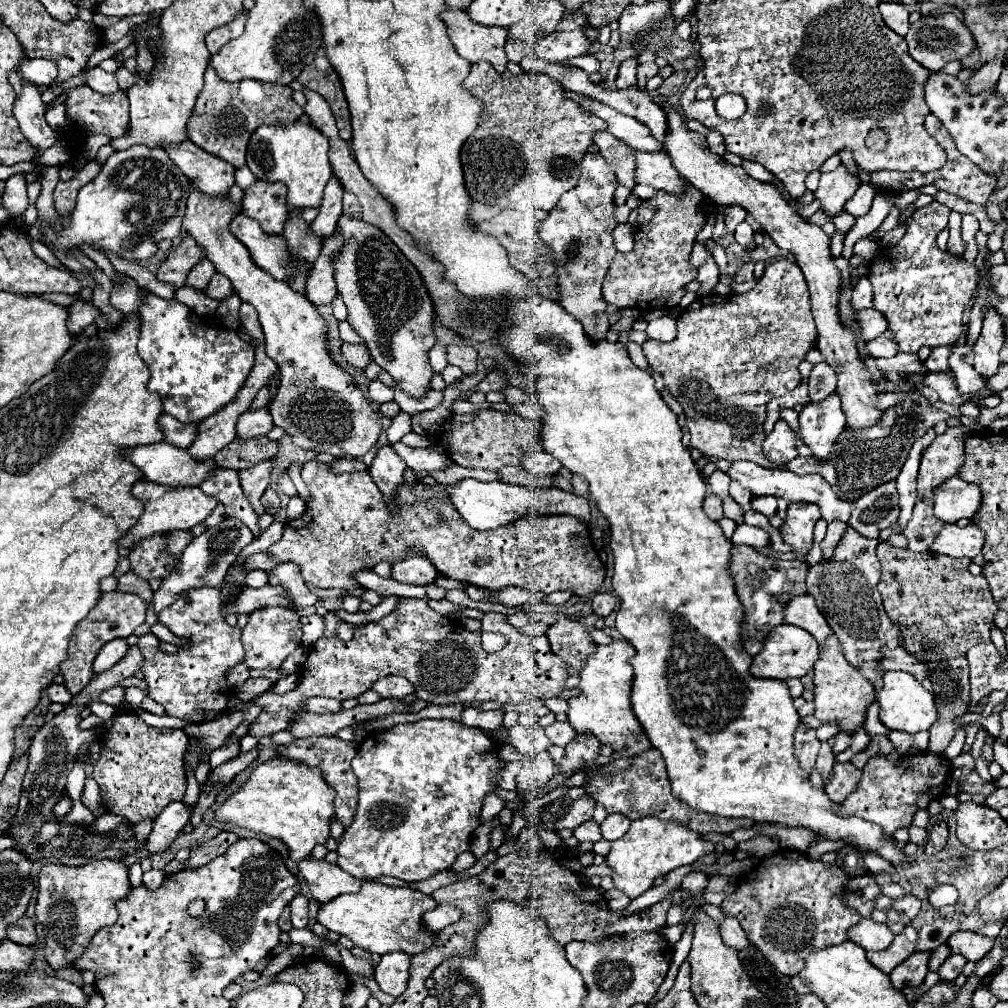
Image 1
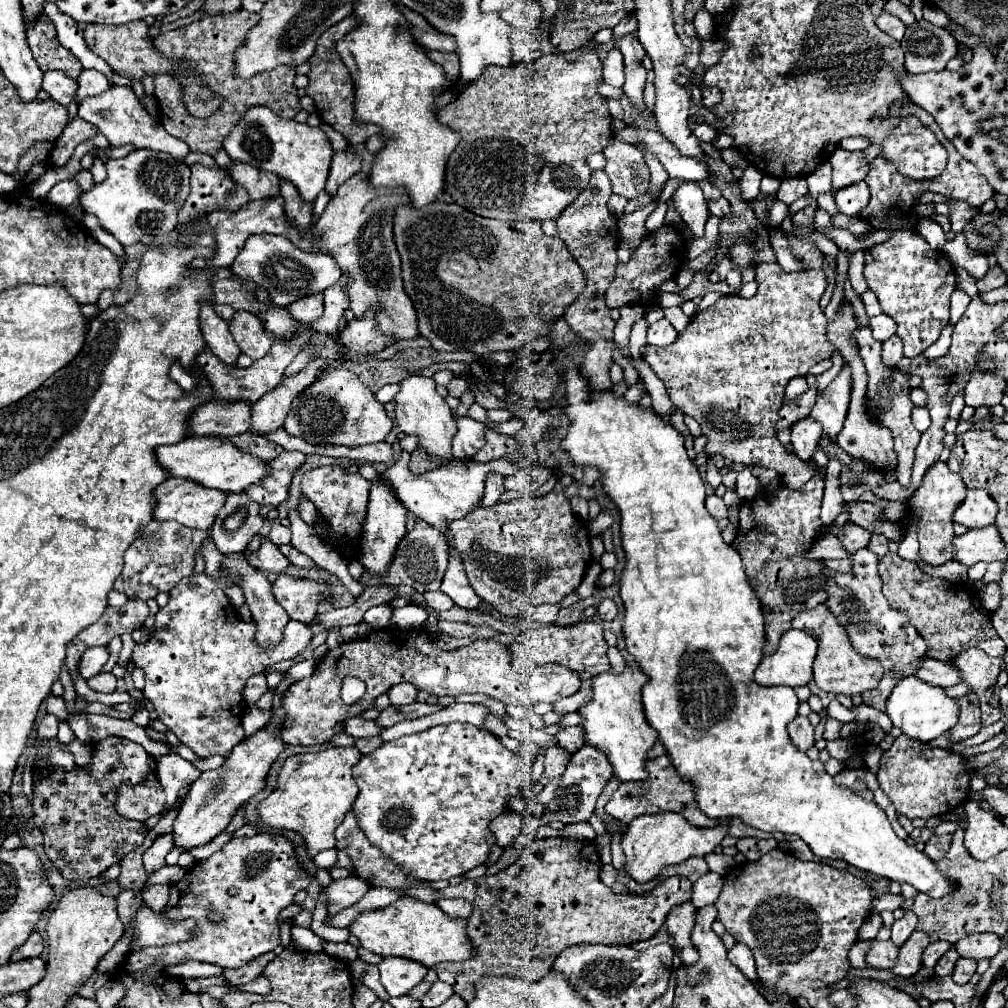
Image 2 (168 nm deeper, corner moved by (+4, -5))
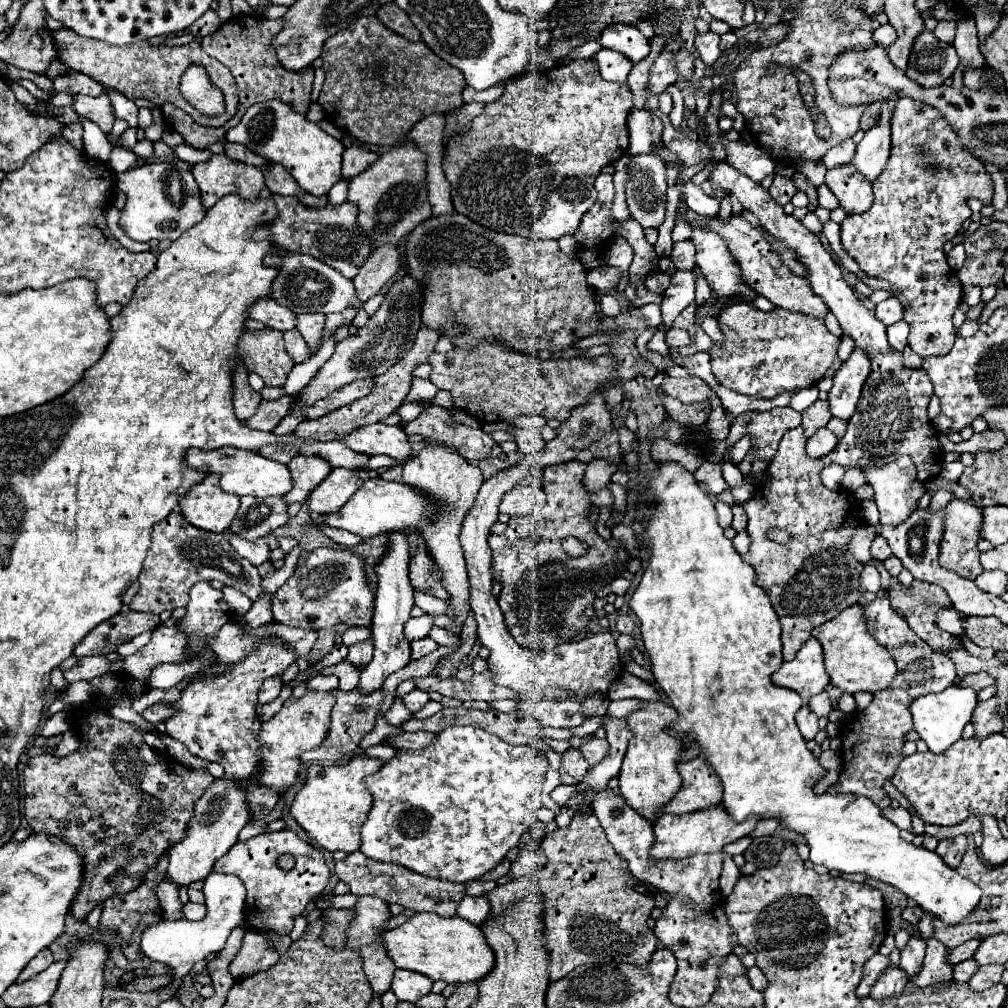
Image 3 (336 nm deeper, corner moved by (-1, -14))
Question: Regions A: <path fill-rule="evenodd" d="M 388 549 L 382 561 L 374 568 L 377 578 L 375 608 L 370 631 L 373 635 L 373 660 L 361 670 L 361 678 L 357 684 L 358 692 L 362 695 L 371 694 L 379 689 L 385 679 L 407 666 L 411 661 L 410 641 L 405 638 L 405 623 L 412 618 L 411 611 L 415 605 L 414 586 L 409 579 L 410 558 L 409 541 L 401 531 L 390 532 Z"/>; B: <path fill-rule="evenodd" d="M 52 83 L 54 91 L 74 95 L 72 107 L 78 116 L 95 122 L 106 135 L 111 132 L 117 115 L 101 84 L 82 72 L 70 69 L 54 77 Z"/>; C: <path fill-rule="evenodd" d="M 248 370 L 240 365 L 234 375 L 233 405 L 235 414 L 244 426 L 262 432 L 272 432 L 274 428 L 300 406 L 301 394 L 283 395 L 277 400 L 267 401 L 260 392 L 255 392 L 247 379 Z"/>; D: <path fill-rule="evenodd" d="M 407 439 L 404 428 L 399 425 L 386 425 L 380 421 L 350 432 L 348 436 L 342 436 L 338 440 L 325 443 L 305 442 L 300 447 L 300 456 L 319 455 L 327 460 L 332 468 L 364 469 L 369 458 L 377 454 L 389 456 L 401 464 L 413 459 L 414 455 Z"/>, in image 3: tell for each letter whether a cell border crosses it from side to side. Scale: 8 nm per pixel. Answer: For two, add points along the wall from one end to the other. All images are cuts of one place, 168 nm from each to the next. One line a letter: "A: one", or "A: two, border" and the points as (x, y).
A: one
B: two, border (104, 92), (95, 96), (74, 95)
C: two, border (264, 399), (256, 407), (254, 414), (244, 423)
D: two, border (340, 438), (348, 447), (370, 456)

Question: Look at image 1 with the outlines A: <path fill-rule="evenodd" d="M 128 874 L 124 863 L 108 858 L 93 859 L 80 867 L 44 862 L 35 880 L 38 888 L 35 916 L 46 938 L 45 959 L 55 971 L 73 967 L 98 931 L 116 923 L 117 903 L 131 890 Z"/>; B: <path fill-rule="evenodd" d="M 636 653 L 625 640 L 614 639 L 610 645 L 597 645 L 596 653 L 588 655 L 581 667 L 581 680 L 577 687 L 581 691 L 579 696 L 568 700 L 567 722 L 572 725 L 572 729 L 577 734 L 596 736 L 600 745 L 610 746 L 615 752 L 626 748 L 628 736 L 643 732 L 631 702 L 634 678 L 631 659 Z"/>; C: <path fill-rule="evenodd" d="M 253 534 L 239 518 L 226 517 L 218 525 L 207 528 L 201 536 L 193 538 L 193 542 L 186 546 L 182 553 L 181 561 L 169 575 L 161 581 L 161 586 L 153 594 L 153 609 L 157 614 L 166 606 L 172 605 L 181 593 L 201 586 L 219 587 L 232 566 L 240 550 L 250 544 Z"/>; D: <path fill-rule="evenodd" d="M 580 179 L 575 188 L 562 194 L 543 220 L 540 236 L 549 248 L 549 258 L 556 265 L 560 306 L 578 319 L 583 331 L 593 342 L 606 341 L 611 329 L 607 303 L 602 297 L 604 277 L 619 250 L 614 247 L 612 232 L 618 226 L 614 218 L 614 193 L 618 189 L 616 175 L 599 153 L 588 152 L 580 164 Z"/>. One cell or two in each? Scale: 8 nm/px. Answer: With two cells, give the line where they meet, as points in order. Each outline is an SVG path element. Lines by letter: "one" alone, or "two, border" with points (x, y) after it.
A: one
B: one
C: one
D: one

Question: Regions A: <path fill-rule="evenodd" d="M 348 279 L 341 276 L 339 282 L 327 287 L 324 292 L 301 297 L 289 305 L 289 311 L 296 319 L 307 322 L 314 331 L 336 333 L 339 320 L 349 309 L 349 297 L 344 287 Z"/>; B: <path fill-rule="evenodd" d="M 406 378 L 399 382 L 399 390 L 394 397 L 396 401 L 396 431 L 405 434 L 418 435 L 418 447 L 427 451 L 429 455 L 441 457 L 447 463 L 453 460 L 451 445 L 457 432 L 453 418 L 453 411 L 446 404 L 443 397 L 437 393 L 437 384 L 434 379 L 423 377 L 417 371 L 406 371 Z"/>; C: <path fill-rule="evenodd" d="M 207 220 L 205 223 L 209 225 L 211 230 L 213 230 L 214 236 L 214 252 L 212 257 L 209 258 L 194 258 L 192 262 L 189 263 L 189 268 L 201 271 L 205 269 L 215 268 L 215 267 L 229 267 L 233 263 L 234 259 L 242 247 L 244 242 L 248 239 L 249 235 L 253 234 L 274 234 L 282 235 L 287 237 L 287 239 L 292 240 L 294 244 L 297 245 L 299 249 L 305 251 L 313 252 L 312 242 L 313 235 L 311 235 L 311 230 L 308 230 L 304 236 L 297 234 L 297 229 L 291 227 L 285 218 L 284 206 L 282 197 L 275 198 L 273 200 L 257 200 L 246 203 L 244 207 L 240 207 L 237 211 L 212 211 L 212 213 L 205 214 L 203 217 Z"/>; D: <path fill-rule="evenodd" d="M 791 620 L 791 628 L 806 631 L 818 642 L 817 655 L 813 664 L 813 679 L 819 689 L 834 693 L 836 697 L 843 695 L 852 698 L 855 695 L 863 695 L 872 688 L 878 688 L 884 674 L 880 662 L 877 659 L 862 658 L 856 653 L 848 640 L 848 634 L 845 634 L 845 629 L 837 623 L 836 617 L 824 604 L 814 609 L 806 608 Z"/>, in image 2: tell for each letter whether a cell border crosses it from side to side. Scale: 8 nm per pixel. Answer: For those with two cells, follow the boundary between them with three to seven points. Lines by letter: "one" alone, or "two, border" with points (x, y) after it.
A: two, border (323, 292), (323, 312), (316, 320), (308, 323)
B: one
C: one
D: one

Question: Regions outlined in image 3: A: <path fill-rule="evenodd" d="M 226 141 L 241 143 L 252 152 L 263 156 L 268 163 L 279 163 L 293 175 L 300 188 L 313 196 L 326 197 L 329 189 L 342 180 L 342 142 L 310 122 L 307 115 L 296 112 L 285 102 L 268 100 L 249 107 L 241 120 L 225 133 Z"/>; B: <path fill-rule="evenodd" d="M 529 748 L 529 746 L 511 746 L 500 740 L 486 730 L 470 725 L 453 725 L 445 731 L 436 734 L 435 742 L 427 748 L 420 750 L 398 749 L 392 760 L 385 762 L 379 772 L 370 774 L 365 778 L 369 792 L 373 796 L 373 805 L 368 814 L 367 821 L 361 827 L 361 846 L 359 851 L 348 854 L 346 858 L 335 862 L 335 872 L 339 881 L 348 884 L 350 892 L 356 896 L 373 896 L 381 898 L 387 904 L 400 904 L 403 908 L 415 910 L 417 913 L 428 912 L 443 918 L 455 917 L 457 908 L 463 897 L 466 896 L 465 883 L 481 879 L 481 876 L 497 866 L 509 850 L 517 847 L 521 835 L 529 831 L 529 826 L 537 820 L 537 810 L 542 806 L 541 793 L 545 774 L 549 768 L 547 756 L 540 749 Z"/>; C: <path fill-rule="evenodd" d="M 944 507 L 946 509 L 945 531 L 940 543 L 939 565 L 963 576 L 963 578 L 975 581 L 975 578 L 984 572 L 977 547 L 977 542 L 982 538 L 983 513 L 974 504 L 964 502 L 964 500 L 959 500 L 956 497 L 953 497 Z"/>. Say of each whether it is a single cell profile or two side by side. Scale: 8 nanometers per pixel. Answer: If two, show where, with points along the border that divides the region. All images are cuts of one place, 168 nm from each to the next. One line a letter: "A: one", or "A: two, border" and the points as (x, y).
A: one
B: two, border (359, 851), (362, 851), (373, 860), (394, 863), (426, 876), (449, 879), (464, 884)
C: one

